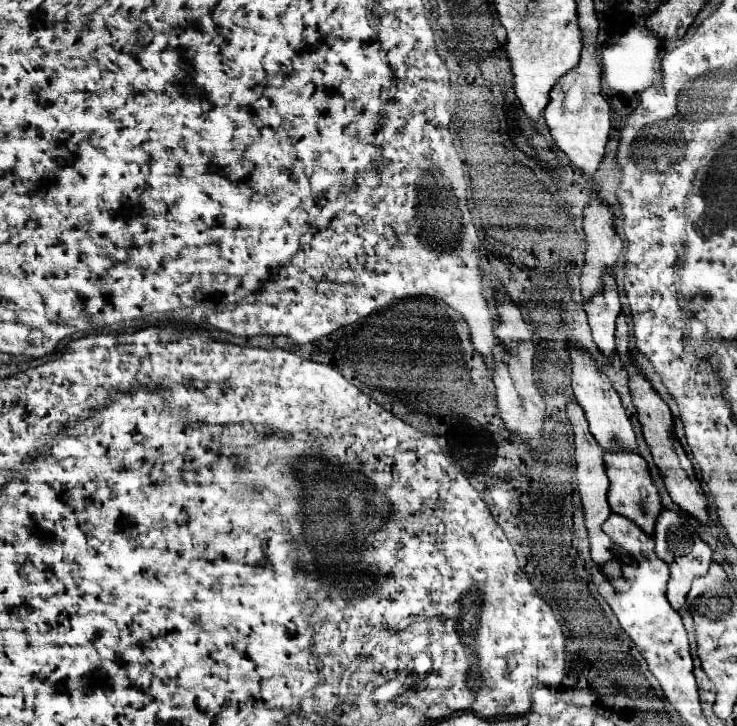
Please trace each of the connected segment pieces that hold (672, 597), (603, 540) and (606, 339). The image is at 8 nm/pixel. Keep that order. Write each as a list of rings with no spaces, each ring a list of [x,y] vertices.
[[[661,510],[659,516],[657,516],[657,522],[655,522],[655,552],[661,560],[665,560],[671,568],[671,580],[667,584],[667,598],[671,602],[671,606],[681,614],[683,618],[683,624],[685,624],[685,630],[687,630],[687,636],[689,636],[689,642],[691,642],[691,648],[693,648],[693,662],[697,662],[697,654],[695,654],[695,634],[693,634],[693,620],[691,620],[691,614],[687,610],[687,604],[685,604],[685,598],[689,594],[689,588],[691,588],[691,582],[697,578],[697,576],[703,576],[707,574],[709,570],[709,564],[711,564],[711,548],[699,538],[697,530],[685,520],[683,514],[679,512],[673,512],[673,510]]]
[[[575,400],[567,402],[567,416],[569,422],[573,424],[573,432],[575,432],[575,460],[577,460],[577,482],[579,482],[579,490],[581,490],[581,502],[585,508],[585,524],[589,530],[589,540],[591,540],[591,558],[595,564],[603,566],[607,560],[615,558],[613,552],[607,552],[611,548],[611,540],[609,536],[601,530],[603,522],[609,518],[611,508],[607,504],[607,490],[609,490],[609,478],[605,472],[605,462],[603,462],[603,448],[597,444],[597,440],[593,438],[593,434],[589,432],[589,424],[585,420],[585,414],[581,412],[581,406]]]
[[[605,272],[605,276],[601,276],[601,280],[605,284],[603,292],[593,296],[593,300],[585,300],[583,308],[587,312],[593,340],[597,342],[599,350],[605,356],[613,356],[613,352],[615,352],[615,320],[621,314],[621,304],[619,304],[619,292],[617,292],[613,274]]]

